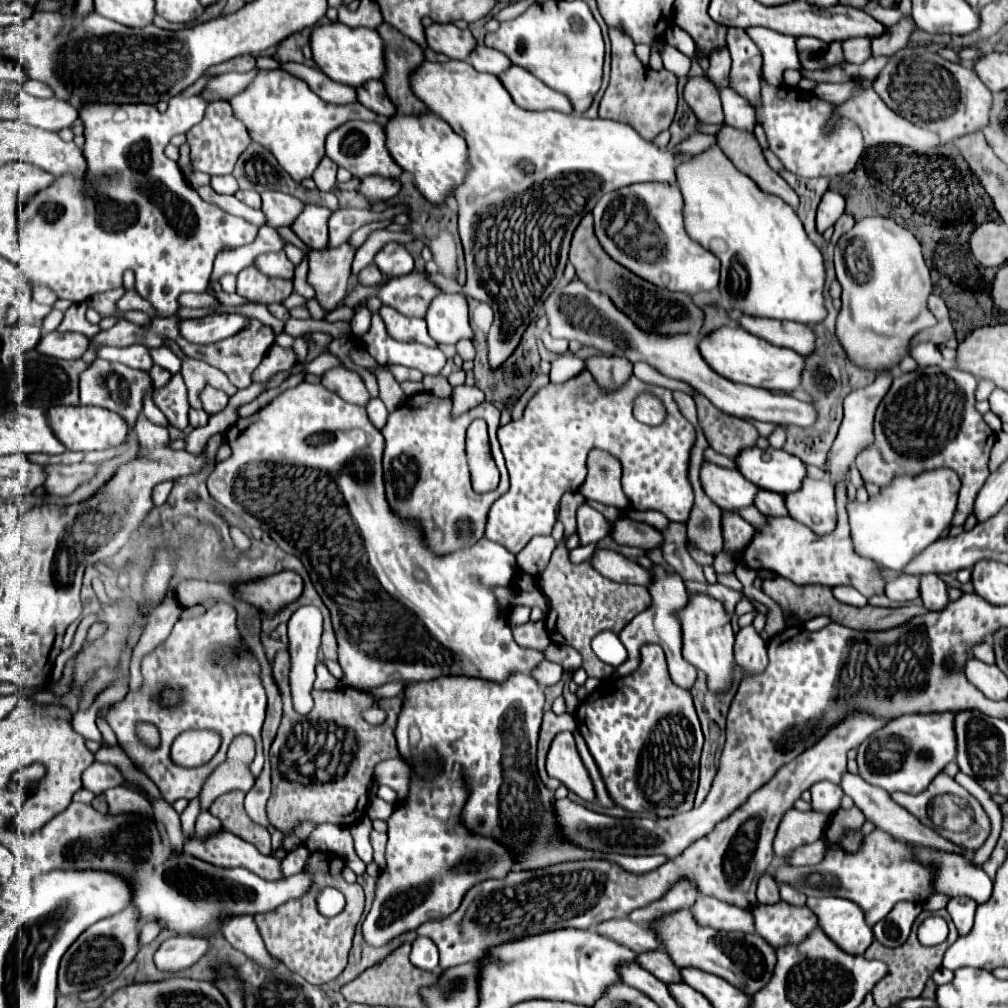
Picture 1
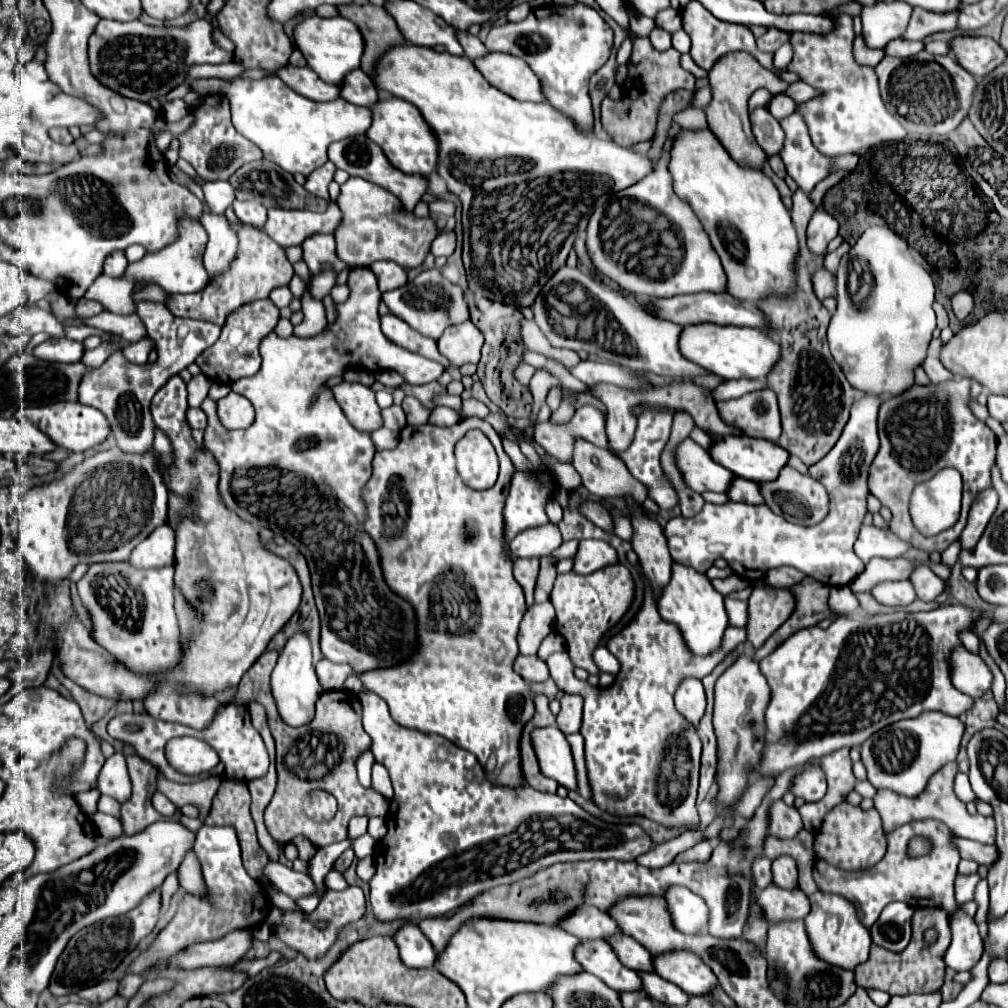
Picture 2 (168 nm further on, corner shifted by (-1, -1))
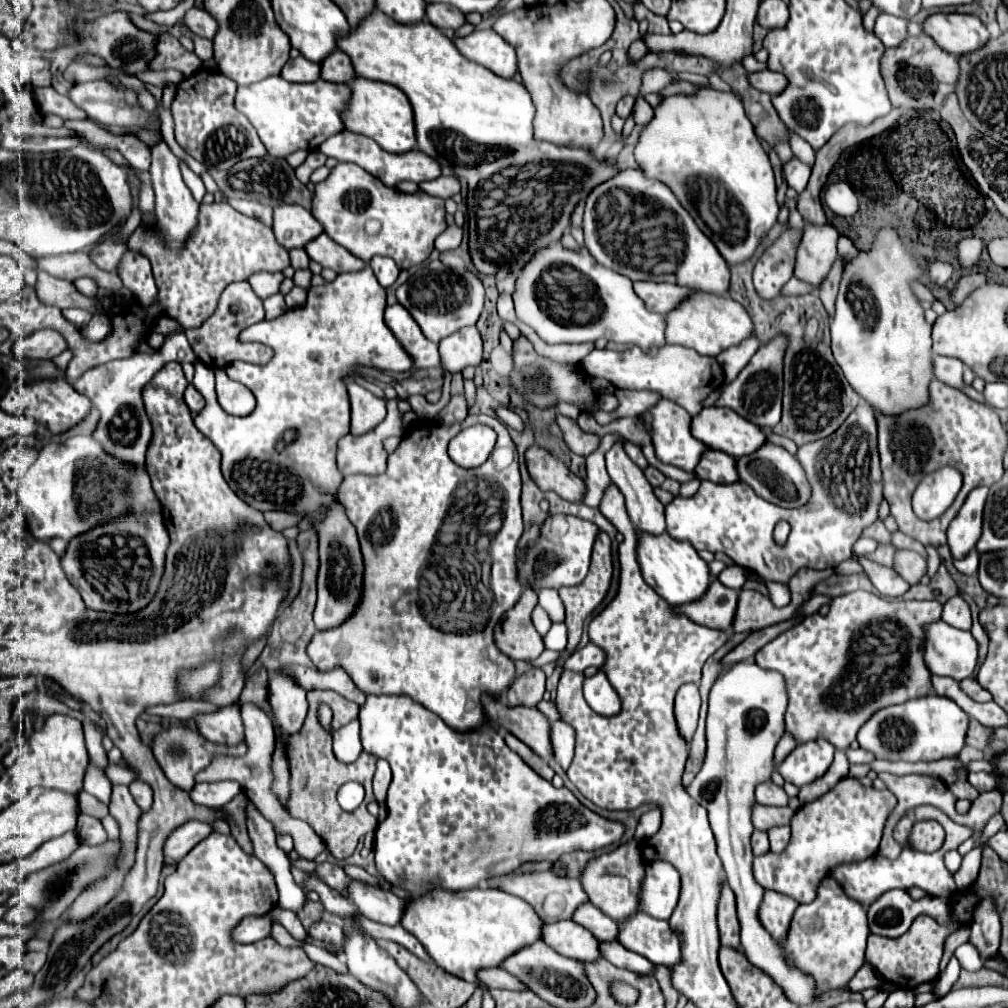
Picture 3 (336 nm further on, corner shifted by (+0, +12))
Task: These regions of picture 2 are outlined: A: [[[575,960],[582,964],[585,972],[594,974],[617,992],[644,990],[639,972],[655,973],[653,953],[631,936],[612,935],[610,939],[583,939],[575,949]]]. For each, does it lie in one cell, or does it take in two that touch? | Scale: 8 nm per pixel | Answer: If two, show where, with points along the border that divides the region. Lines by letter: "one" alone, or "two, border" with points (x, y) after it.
A: two, border (607, 940), (617, 957), (627, 967), (638, 973)

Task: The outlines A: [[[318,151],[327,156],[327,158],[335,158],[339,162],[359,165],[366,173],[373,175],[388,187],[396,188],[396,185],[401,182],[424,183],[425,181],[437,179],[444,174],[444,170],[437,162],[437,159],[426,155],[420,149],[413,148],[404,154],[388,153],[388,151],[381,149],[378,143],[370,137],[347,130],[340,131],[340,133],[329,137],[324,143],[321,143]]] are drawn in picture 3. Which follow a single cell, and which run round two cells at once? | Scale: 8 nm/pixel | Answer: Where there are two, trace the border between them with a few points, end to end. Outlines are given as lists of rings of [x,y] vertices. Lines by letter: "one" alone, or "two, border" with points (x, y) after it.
A: one

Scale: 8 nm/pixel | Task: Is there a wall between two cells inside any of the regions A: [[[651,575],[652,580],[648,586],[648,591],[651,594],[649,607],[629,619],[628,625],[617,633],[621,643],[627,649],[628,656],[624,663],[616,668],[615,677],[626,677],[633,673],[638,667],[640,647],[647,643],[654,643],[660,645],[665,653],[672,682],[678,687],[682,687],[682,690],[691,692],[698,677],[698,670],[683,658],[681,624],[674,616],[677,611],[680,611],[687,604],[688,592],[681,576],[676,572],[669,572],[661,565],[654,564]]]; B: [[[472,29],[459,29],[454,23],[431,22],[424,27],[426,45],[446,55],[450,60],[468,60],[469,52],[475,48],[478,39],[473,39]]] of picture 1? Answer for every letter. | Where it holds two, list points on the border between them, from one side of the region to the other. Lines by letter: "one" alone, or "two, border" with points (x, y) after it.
A: one
B: one

